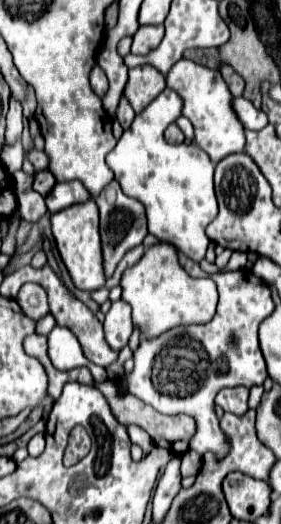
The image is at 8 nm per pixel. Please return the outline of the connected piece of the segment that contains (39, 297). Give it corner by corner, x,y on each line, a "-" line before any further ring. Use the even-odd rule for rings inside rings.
24,283
20,293
16,295
16,301
22,309
26,309
28,315
32,315
32,319
40,319
50,311
46,301
46,291
36,283

